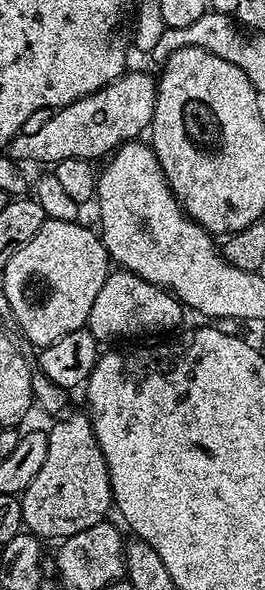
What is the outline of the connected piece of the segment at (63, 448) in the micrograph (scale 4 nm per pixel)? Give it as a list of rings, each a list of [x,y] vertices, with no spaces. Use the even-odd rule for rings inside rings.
[[[83,410],[80,411],[74,412],[73,415],[65,414],[60,417],[65,417],[65,419],[60,419],[53,427],[47,428],[46,462],[42,464],[42,469],[38,469],[38,477],[34,477],[34,481],[30,481],[24,494],[19,496],[24,527],[41,541],[47,541],[47,539],[63,541],[70,538],[71,535],[82,533],[90,529],[90,525],[105,522],[109,518],[108,510],[111,512],[114,507],[110,473],[102,457],[102,449],[96,440],[91,418]]]

